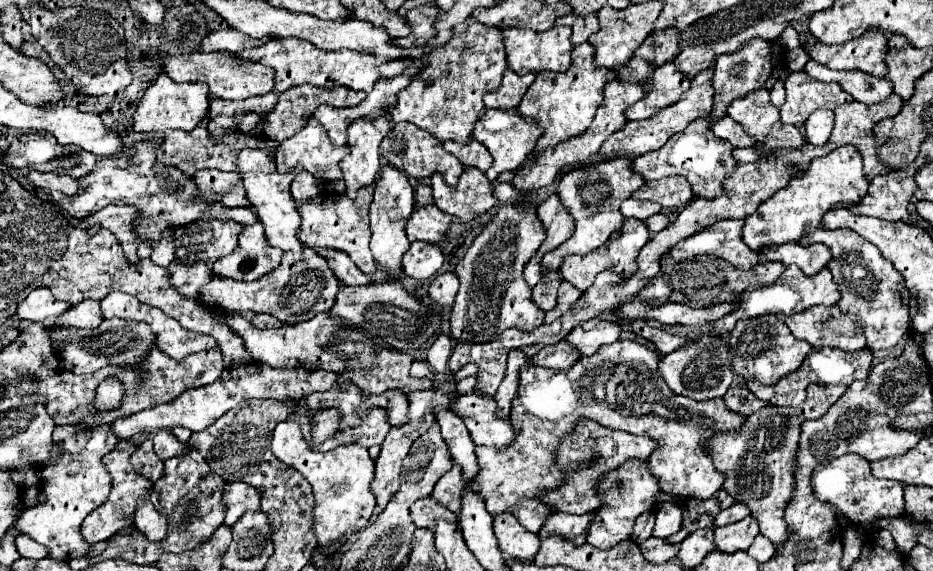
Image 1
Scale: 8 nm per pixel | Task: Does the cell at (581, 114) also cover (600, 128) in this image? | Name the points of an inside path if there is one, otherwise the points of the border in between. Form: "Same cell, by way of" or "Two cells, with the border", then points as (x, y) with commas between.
Two cells, with the border (568, 139), (572, 138), (572, 136), (582, 135), (582, 132), (586, 131), (586, 128), (590, 126), (596, 115), (598, 106), (602, 103), (603, 96)

